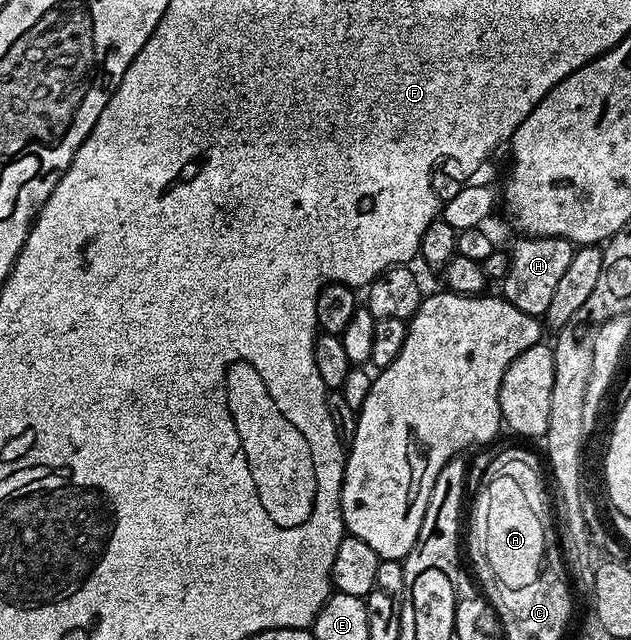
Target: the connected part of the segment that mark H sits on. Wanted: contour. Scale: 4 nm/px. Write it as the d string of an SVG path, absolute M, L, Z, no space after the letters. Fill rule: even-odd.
M521 237L514 247L509 251L509 272L505 279L500 280L500 294L508 303L515 305L515 309L523 309L523 313L544 317L547 313L547 305L551 305L551 297L555 297L555 289L567 265L571 265L575 247L567 239L543 239L540 237Z

